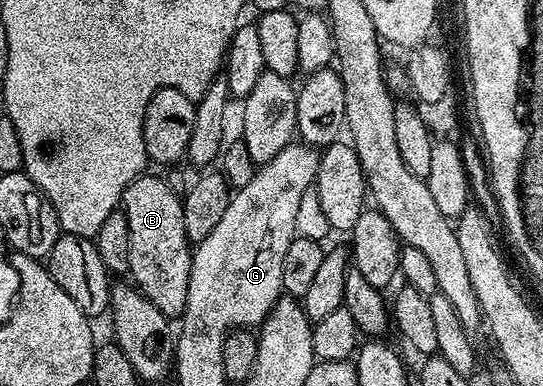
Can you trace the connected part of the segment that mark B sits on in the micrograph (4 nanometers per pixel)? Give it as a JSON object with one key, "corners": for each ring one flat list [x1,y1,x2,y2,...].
{"corners":[[145,172,125,188,122,209,126,224,130,224,131,281,169,320,179,319,186,308,193,251,186,236,181,195,163,177,155,178,151,172]]}

